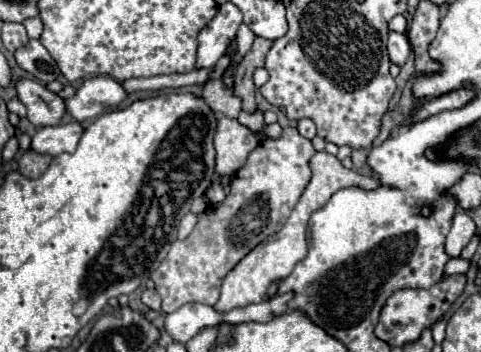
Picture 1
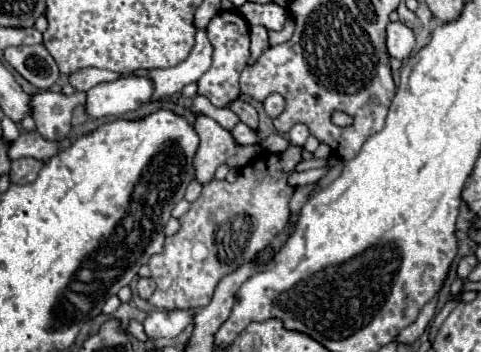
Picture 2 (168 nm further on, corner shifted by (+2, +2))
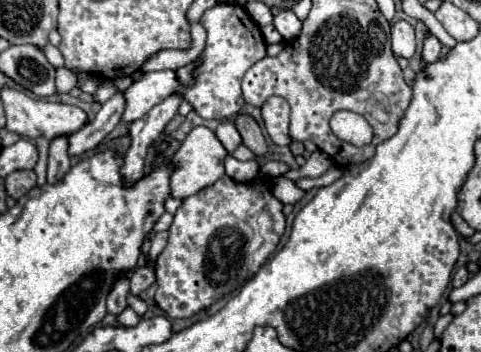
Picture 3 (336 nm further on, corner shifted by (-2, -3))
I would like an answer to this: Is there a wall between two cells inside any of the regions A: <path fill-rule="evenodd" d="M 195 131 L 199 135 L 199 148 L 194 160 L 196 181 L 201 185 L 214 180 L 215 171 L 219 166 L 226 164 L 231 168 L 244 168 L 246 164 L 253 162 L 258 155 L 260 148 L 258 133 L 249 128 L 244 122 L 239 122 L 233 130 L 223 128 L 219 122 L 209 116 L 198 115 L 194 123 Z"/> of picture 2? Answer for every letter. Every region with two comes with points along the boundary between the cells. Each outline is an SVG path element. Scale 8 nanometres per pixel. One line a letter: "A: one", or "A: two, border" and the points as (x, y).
A: two, border (231, 131), (230, 133), (239, 143), (255, 144), (258, 146)

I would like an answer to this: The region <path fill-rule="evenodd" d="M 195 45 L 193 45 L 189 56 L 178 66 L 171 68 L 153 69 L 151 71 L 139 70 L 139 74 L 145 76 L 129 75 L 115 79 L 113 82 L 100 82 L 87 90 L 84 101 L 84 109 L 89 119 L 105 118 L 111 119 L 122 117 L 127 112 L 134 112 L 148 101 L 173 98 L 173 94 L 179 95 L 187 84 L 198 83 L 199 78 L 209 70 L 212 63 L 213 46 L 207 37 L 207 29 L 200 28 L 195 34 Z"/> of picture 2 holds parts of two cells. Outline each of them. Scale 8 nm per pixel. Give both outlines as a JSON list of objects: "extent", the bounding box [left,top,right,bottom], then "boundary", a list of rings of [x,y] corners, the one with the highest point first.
[{"extent":[139,28,213,101],"boundary":[[[200,28],[195,34],[195,45],[193,45],[189,56],[186,60],[183,60],[178,66],[173,66],[171,68],[153,69],[151,71],[139,70],[139,74],[145,74],[145,77],[152,79],[154,84],[153,95],[151,95],[150,101],[158,101],[160,99],[173,98],[173,94],[179,95],[181,90],[187,84],[193,82],[198,83],[199,78],[209,70],[212,63],[213,56],[213,46],[207,37],[207,29]]]},{"extent":[84,75,154,119],"boundary":[[[129,75],[115,79],[113,82],[100,82],[97,86],[87,90],[84,109],[89,119],[122,117],[127,112],[134,112],[142,104],[150,101],[153,91],[154,84],[152,79],[145,76]]]}]

